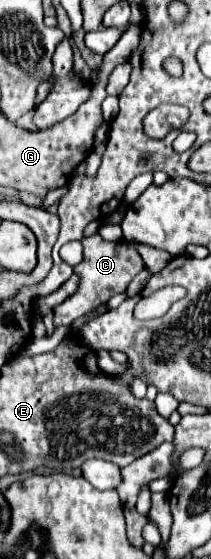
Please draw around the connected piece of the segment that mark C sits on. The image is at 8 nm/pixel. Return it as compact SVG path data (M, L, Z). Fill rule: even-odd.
M99 233L89 235L82 240L83 244L83 260L77 265L77 275L81 277L79 289L75 295L71 295L69 299L65 299L59 307L55 307L55 327L69 327L77 317L81 317L87 311L93 311L95 307L103 305L109 301L109 297L123 293L125 287L131 283L131 279L145 269L145 263L141 259L141 255L127 247L123 241L119 243L107 243L101 239Z

